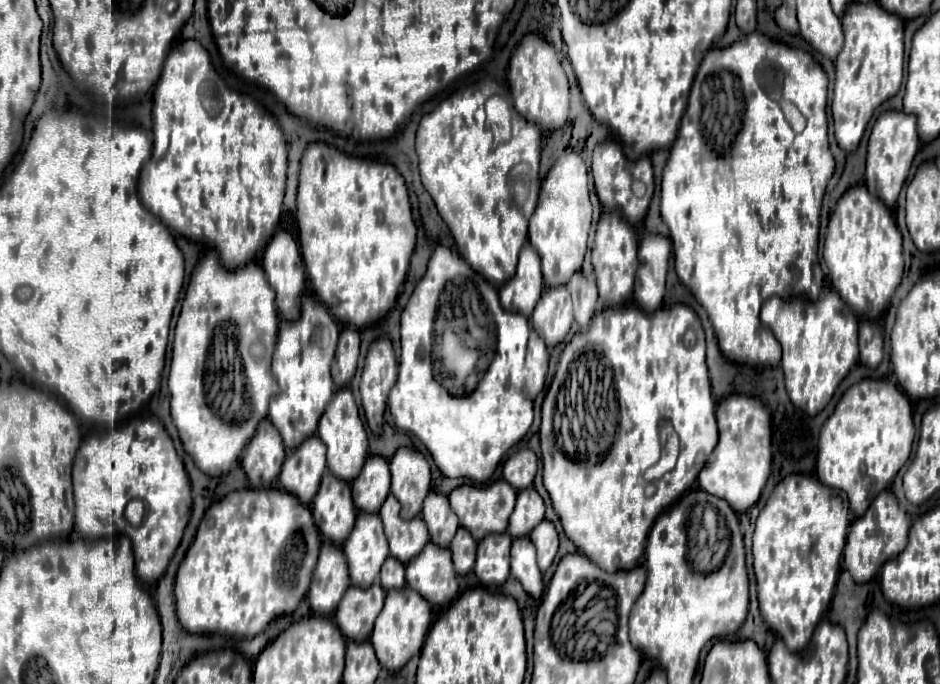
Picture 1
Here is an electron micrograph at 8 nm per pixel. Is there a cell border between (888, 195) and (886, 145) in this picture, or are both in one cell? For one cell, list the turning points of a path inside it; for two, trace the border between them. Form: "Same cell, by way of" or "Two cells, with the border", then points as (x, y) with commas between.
Same cell, by way of (895, 189), (895, 162)

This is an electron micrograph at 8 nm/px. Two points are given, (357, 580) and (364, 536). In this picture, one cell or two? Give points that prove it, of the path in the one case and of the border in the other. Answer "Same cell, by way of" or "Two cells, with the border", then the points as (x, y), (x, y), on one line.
Same cell, by way of (356, 554)

